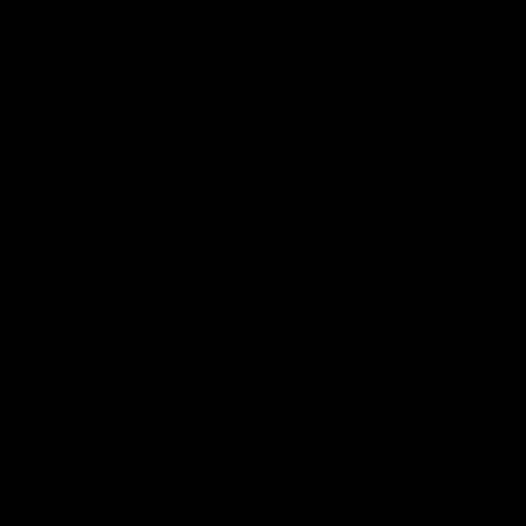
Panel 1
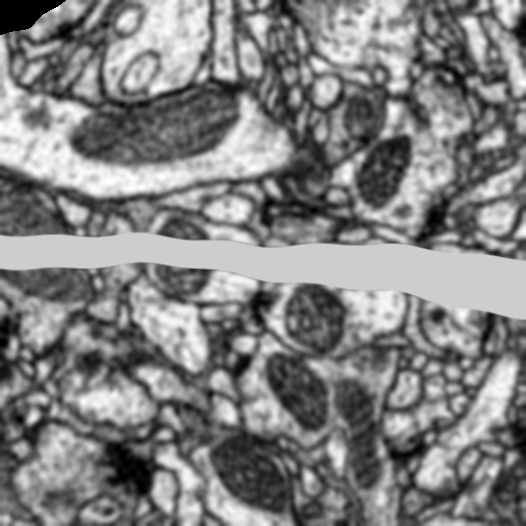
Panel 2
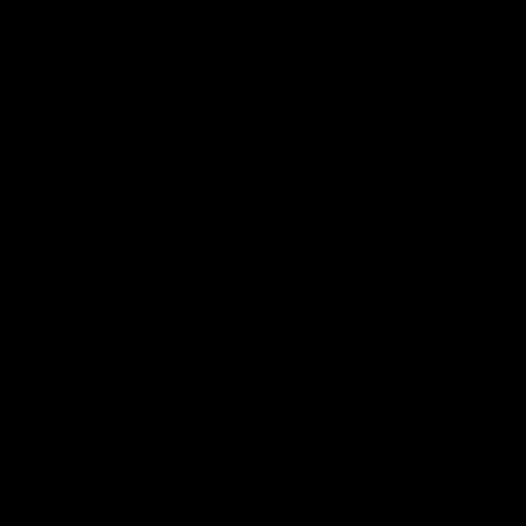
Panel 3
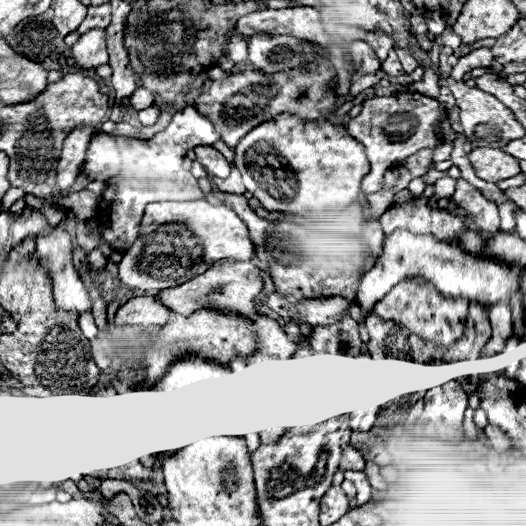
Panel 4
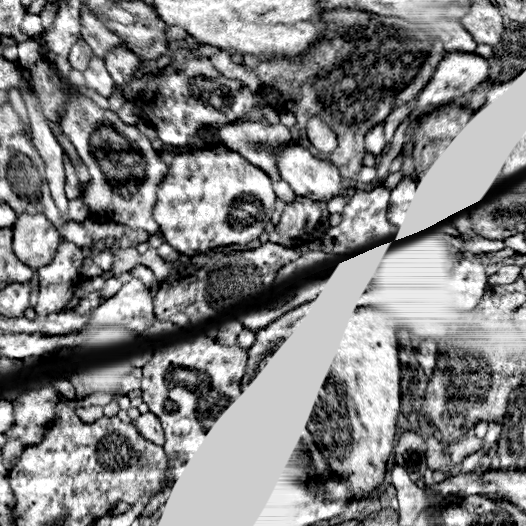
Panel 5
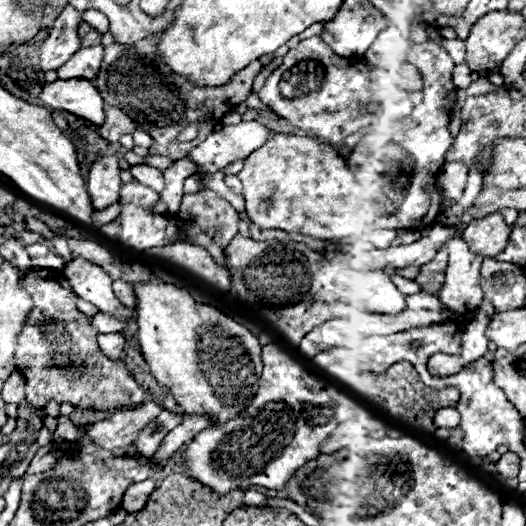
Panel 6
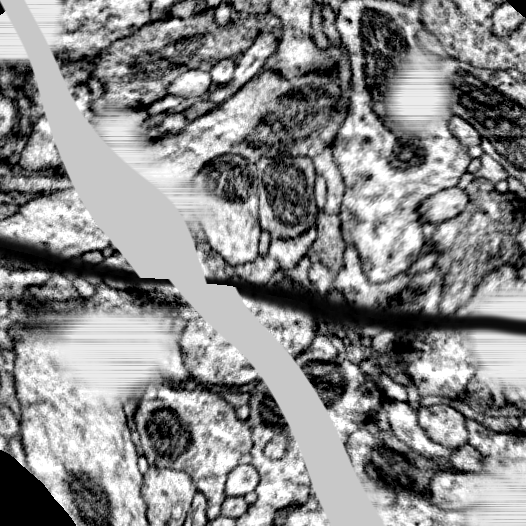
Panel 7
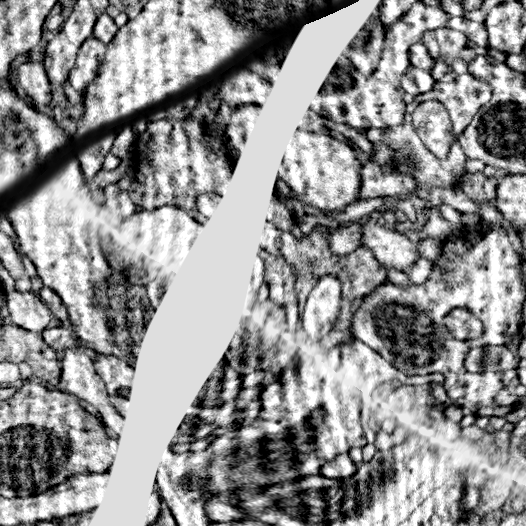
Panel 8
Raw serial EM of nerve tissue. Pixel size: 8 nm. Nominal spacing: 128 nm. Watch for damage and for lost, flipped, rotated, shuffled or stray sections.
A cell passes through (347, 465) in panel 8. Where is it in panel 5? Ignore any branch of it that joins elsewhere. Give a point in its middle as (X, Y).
(149, 426)

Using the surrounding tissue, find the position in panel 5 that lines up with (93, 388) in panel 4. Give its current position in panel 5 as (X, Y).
(439, 403)

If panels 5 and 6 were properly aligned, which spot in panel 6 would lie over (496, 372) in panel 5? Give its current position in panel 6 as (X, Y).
(51, 363)

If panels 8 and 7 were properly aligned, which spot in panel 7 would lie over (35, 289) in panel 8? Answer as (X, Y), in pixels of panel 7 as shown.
(177, 109)

